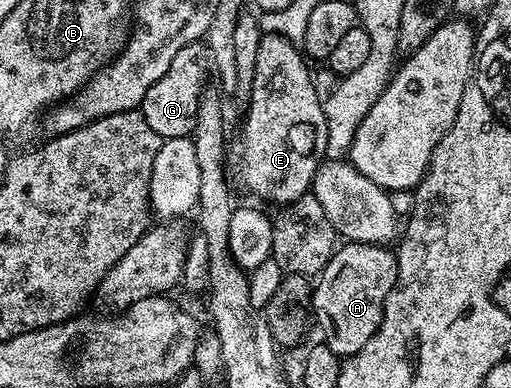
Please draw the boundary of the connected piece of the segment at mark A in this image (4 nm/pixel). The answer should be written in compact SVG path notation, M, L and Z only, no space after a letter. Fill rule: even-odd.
M343 242L335 250L328 265L324 265L324 269L317 275L316 282L313 284L312 311L315 316L326 314L326 319L330 322L328 342L339 357L349 357L360 353L360 349L364 349L364 345L368 345L368 341L372 341L372 337L382 326L382 314L386 312L386 299L390 295L390 290L396 285L397 276L397 254L389 246L376 243Z

